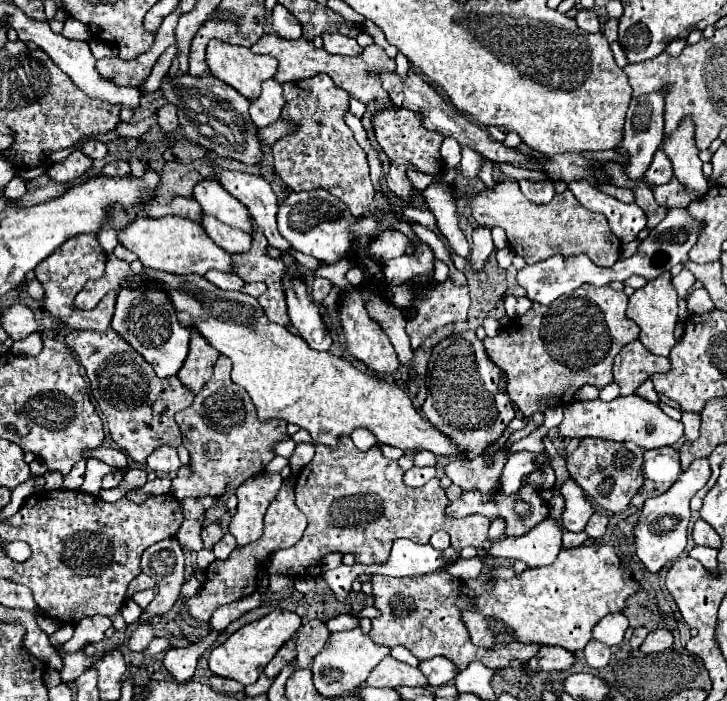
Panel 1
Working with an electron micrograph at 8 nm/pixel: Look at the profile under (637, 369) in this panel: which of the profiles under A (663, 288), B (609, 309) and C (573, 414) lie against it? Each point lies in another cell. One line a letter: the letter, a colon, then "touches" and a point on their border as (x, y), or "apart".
A: touches (649, 350)
B: touches (618, 353)
C: touches (626, 395)

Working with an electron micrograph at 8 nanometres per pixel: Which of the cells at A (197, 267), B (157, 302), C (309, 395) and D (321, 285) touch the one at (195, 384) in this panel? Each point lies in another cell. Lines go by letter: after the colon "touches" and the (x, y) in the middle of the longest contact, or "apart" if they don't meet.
A: apart
B: touches (187, 352)
C: touches (205, 339)
D: apart

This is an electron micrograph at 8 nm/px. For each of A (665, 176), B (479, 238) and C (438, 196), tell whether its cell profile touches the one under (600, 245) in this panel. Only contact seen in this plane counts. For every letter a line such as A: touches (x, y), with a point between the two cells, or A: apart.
A: apart
B: touches (483, 226)
C: touches (452, 193)

